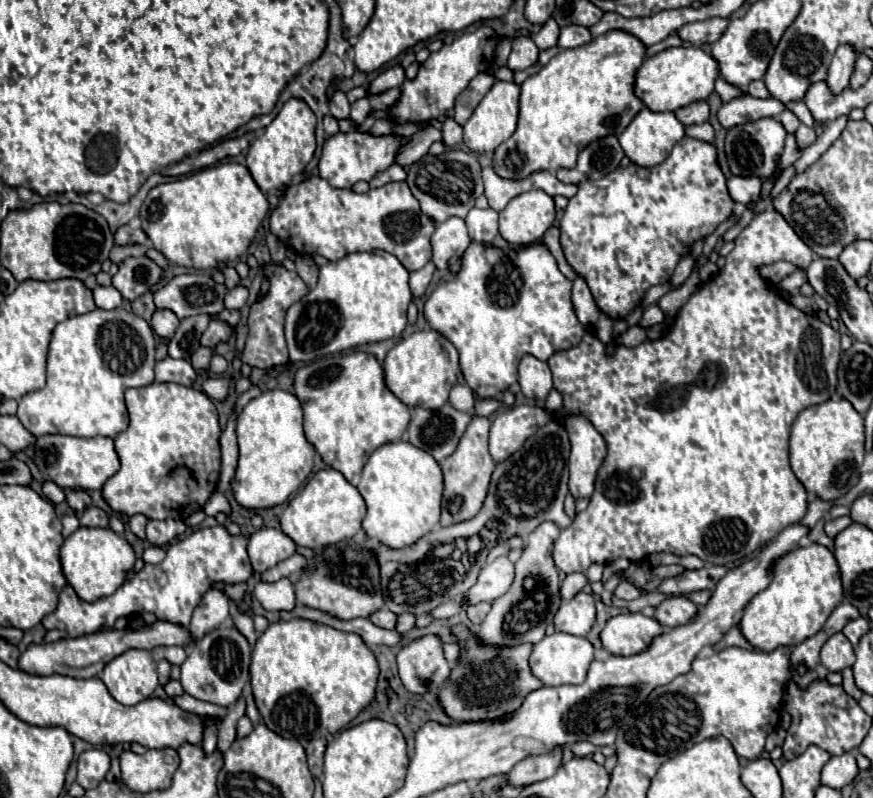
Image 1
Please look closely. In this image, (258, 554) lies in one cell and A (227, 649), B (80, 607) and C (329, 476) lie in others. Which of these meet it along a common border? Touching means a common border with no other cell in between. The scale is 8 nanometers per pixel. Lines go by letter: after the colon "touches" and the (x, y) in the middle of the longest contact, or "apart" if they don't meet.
A: apart
B: touches (249, 557)
C: touches (287, 535)

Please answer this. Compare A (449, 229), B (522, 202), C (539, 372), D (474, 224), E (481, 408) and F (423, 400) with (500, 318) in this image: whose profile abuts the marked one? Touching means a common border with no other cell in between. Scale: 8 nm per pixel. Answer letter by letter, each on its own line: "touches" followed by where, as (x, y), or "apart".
A: touches (462, 255)
B: touches (528, 244)
C: touches (520, 360)
D: touches (478, 241)
E: touches (488, 398)
F: touches (453, 344)

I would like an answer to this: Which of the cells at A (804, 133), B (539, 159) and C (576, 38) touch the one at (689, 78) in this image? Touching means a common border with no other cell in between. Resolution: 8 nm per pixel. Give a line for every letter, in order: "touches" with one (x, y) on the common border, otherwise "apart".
A: apart
B: touches (634, 84)
C: apart

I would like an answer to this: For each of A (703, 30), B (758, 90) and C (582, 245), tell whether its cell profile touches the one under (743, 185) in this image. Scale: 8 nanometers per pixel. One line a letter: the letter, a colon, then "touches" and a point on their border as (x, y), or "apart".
A: apart
B: apart
C: touches (728, 192)

